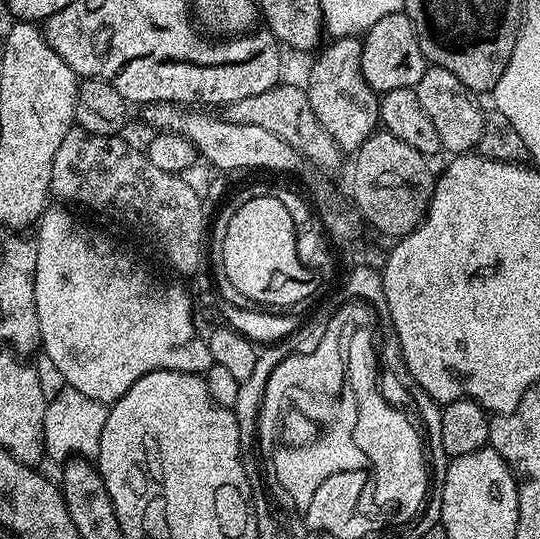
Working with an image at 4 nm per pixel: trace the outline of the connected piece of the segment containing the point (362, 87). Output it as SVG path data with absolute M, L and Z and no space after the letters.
M354 36L333 39L313 64L304 87L313 113L345 153L355 153L379 125L379 95L371 90L363 76L362 40Z

